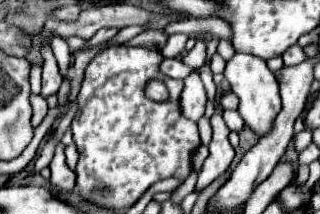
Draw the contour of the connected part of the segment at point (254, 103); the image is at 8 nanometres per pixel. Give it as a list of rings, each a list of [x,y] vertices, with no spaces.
[[[235,54],[225,68],[225,78],[231,82],[233,92],[239,96],[239,114],[243,116],[245,124],[257,134],[263,136],[267,130],[271,130],[271,122],[275,120],[275,114],[281,110],[281,98],[279,98],[279,84],[275,82],[273,72],[267,68],[265,60],[251,56],[251,54]]]

